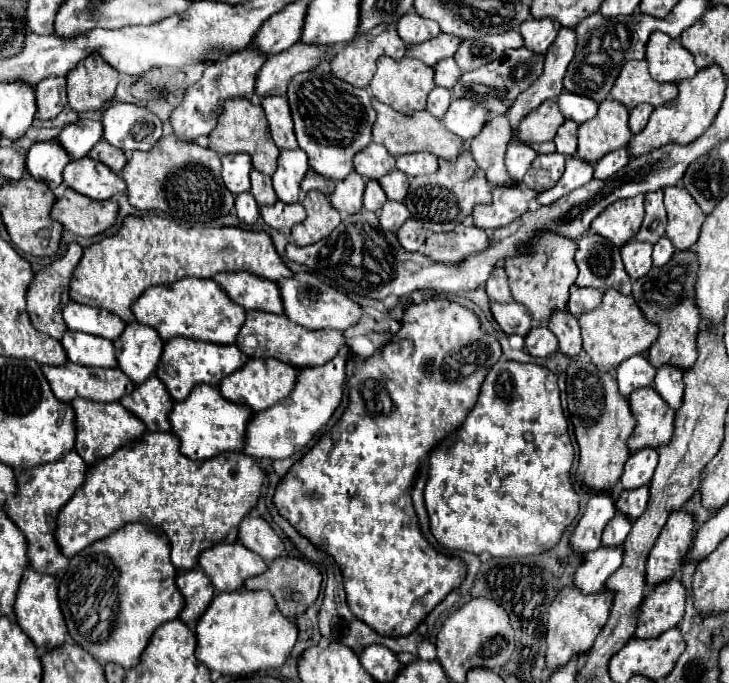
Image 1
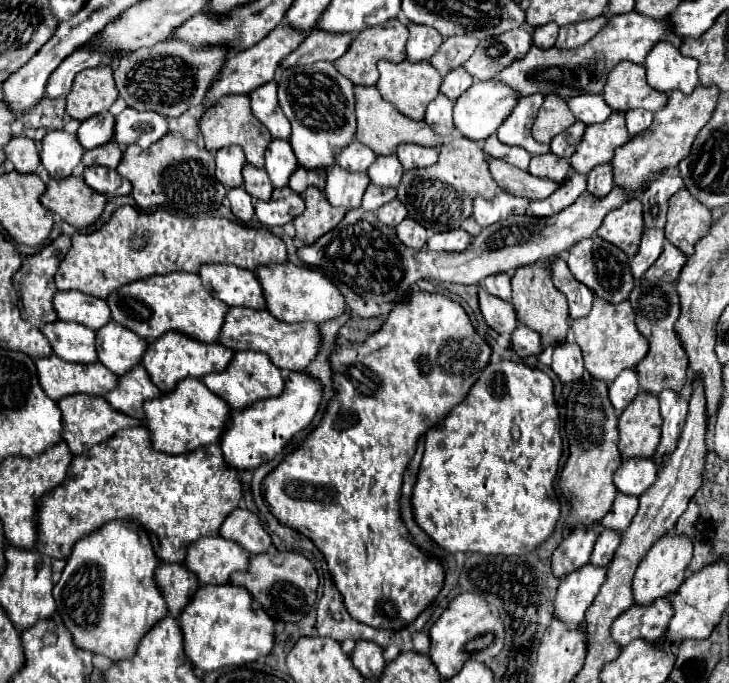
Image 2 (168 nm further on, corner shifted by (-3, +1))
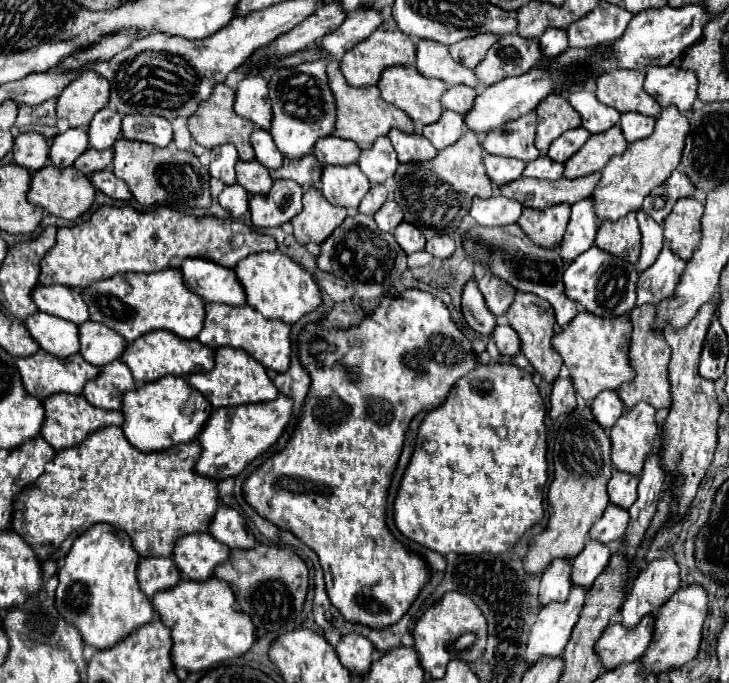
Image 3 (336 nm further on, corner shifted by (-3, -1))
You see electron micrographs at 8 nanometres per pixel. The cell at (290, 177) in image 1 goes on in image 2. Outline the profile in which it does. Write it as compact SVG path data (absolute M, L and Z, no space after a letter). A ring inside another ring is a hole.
M274 139L270 143L270 149L266 151L266 167L270 175L270 181L276 189L288 187L288 181L296 169L300 169L300 163L294 155L294 149L290 147L288 141L278 141Z

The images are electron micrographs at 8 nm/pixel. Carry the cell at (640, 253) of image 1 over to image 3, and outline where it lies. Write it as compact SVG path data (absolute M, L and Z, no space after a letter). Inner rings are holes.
M638 211L636 219L638 219L638 225L640 225L640 233L642 233L642 253L640 253L636 267L638 267L638 271L644 271L660 255L662 227L654 219L650 219L650 215L646 215L644 211Z

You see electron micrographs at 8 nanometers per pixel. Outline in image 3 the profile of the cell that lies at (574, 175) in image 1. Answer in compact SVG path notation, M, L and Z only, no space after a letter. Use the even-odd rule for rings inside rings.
M550 207L546 211L524 209L518 219L518 225L534 245L556 249L562 243L568 219L570 207Z

